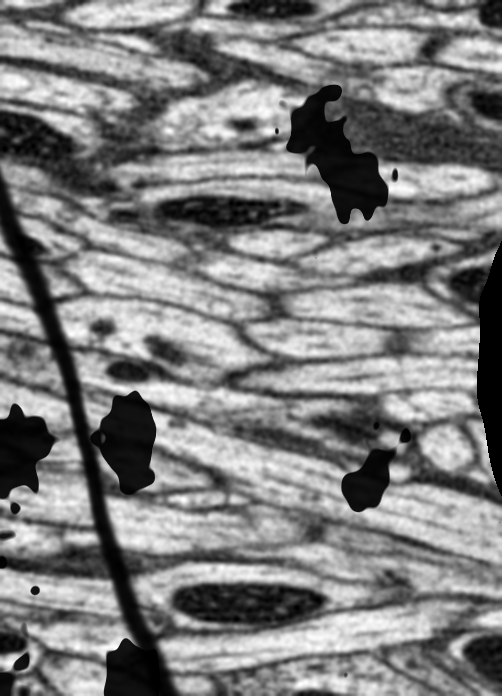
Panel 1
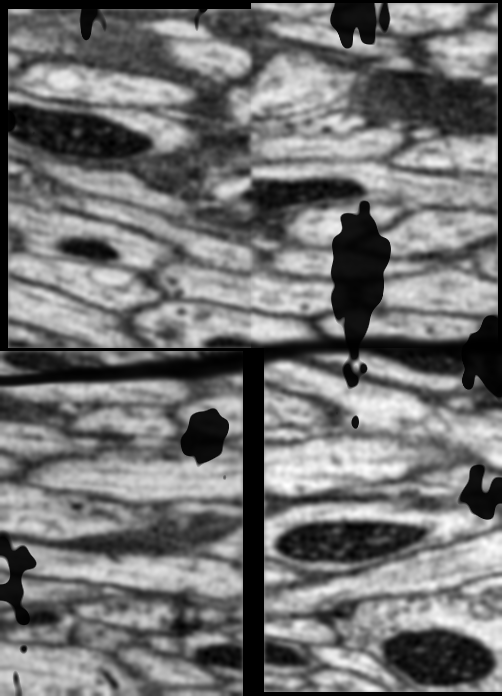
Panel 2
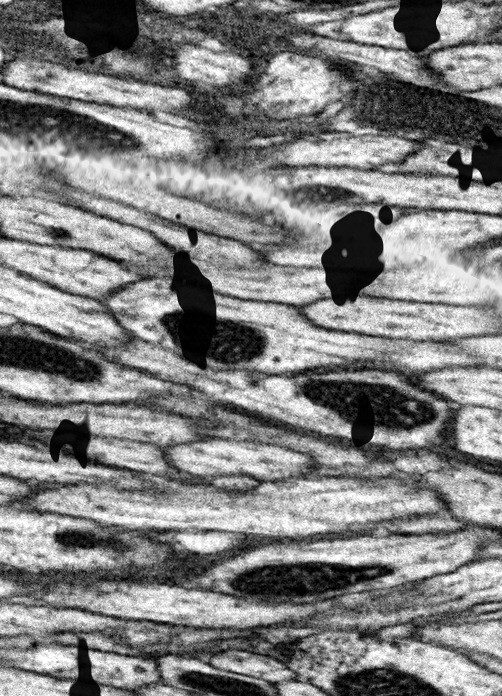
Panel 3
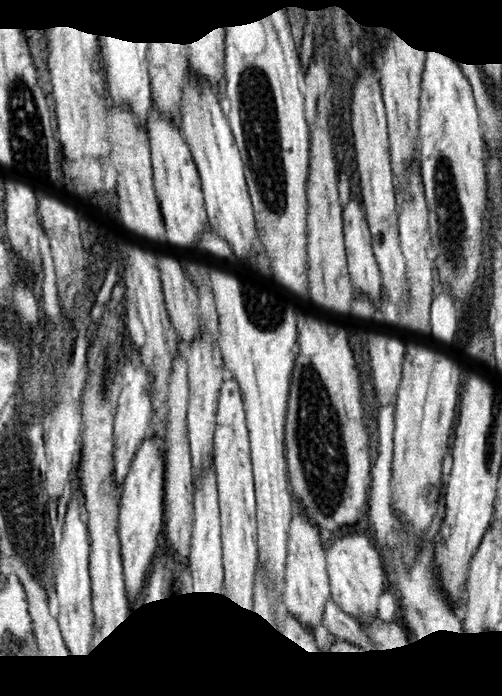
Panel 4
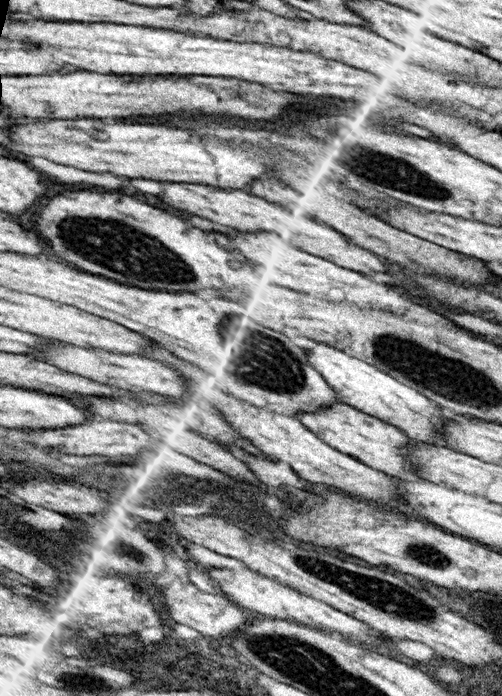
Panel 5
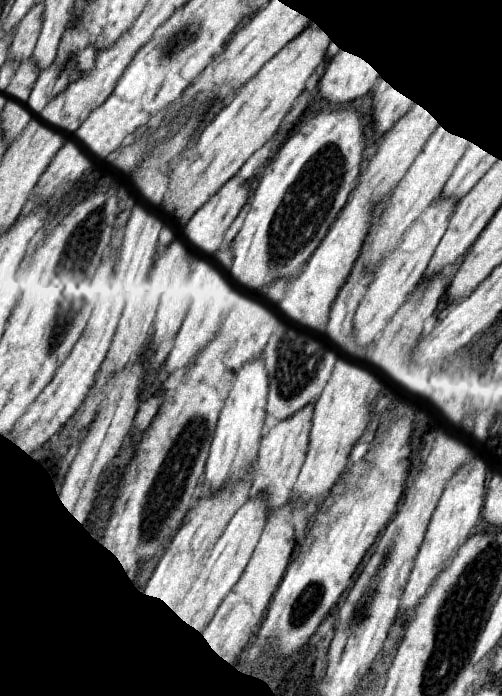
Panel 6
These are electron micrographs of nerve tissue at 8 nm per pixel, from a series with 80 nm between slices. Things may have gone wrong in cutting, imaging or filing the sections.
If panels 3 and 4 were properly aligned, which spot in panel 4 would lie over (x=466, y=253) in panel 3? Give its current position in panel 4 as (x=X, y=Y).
(x=160, y=524)

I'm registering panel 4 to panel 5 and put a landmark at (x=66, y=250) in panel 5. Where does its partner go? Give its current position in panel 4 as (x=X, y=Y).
(x=306, y=510)

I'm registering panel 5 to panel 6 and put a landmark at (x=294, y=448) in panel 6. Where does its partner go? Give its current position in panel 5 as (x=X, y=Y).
(x=323, y=428)

